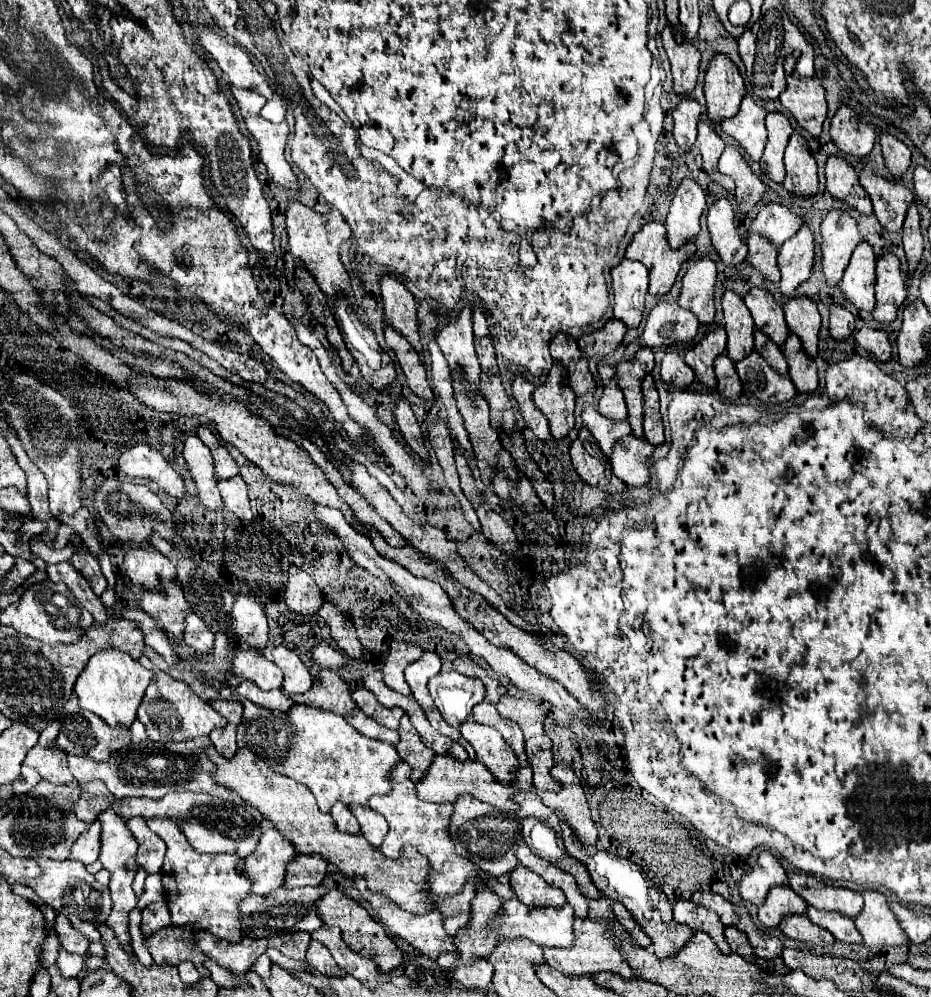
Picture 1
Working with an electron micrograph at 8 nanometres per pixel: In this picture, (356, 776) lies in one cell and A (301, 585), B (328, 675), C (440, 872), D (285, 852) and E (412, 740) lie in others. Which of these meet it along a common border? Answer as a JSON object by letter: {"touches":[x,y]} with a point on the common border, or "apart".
{"A":"apart","B":{"touches":[347,722]},"C":{"touches":[390,785]},"D":"apart","E":{"touches":[398,752]}}

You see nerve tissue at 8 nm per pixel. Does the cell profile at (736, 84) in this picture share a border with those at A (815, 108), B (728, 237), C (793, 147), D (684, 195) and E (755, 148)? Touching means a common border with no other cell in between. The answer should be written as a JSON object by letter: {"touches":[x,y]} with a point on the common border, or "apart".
{"A":"apart","B":"apart","C":"apart","D":"apart","E":{"touches":[735,115]}}

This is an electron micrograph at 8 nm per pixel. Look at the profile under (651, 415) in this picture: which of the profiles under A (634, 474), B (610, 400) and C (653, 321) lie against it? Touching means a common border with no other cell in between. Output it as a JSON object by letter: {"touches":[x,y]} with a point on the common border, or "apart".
{"A":{"touches":[648,442]},"B":"apart","C":"apart"}

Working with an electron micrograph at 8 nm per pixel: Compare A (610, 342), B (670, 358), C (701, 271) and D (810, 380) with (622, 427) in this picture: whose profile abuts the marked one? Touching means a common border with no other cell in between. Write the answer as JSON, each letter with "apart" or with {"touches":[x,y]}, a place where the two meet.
{"A":"apart","B":"apart","C":"apart","D":"apart"}

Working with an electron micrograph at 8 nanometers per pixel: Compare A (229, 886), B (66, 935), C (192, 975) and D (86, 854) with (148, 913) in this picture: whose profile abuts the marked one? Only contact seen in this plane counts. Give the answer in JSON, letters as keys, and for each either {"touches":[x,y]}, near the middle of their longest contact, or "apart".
{"A":{"touches":[169,912]},"B":"apart","C":"apart","D":"apart"}

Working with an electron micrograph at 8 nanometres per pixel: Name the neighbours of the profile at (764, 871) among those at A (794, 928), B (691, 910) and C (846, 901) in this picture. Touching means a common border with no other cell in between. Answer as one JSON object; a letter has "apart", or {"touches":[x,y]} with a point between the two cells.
{"A":"apart","B":"apart","C":{"touches":[787,878]}}

